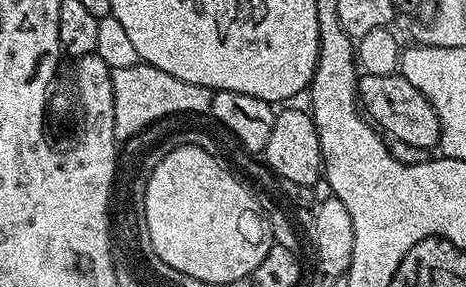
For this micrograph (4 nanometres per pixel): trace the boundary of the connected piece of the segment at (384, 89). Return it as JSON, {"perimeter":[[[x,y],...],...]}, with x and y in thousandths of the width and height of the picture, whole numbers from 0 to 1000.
{"perimeter":[[[861,254],[824,265],[779,258],[768,282],[768,355],[792,425],[818,446],[845,498],[867,495],[908,519],[940,512],[944,408],[936,408],[936,380],[927,380],[918,338],[910,338],[910,324],[901,324],[901,310],[893,310],[893,296]]]}

